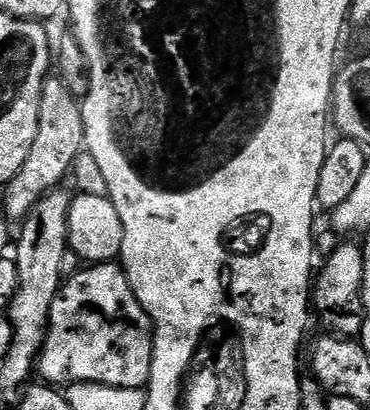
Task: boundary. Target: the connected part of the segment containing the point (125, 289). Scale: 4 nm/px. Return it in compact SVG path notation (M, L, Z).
M117 261L87 265L63 281L60 292L54 297L50 326L42 352L36 359L36 374L43 383L65 388L72 382L99 382L112 388L141 390L150 382L152 372L152 327L146 309L132 292L128 276Z

